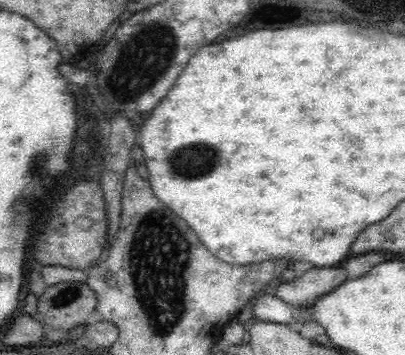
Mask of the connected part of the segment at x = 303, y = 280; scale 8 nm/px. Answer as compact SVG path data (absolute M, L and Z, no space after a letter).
M310 266L298 278L280 283L274 294L292 306L308 306L316 300L316 296L334 290L346 279L345 269Z

